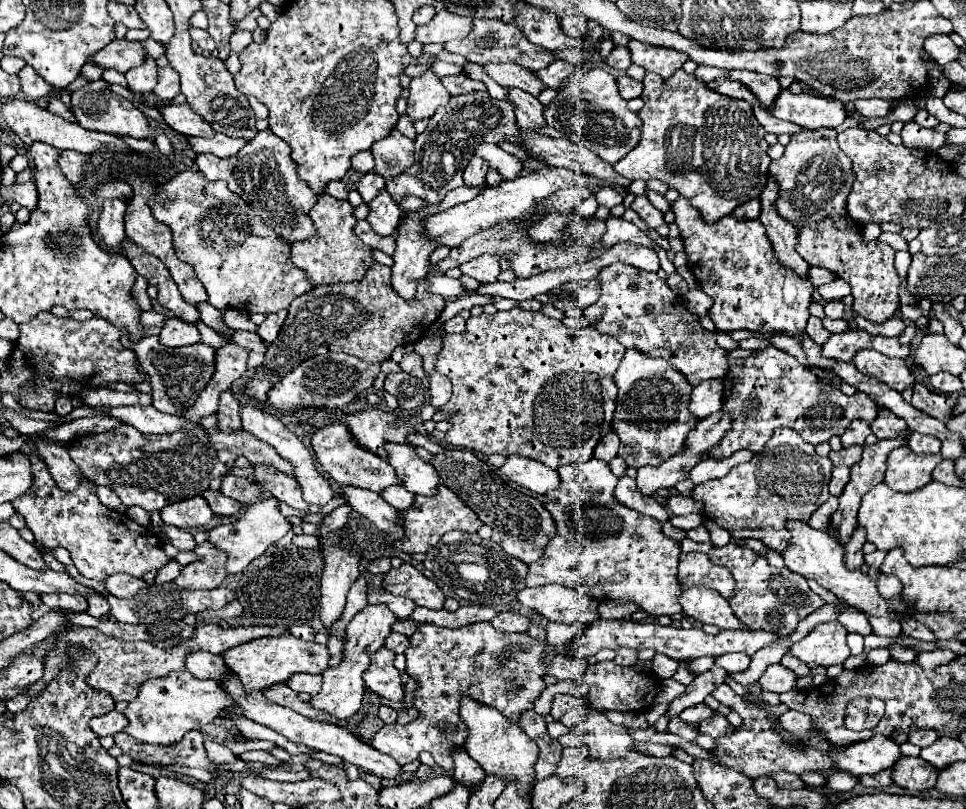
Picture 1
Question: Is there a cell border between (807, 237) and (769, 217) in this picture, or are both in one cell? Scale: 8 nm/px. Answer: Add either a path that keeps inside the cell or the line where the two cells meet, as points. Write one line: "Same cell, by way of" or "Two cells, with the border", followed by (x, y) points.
Two cells, with the border (798, 229), (796, 252), (811, 267)

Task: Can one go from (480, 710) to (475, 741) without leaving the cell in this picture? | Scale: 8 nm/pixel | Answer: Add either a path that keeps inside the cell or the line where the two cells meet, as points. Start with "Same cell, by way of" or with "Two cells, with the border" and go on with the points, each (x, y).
Same cell, by way of (479, 726)

